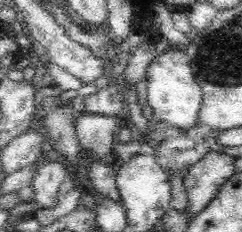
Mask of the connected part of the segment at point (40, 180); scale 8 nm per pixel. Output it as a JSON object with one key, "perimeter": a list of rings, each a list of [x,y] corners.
{"perimeter":[[[50,162],[48,166],[41,168],[34,183],[36,192],[36,204],[44,211],[54,211],[59,204],[57,194],[58,186],[66,181],[70,173],[60,162]]]}

